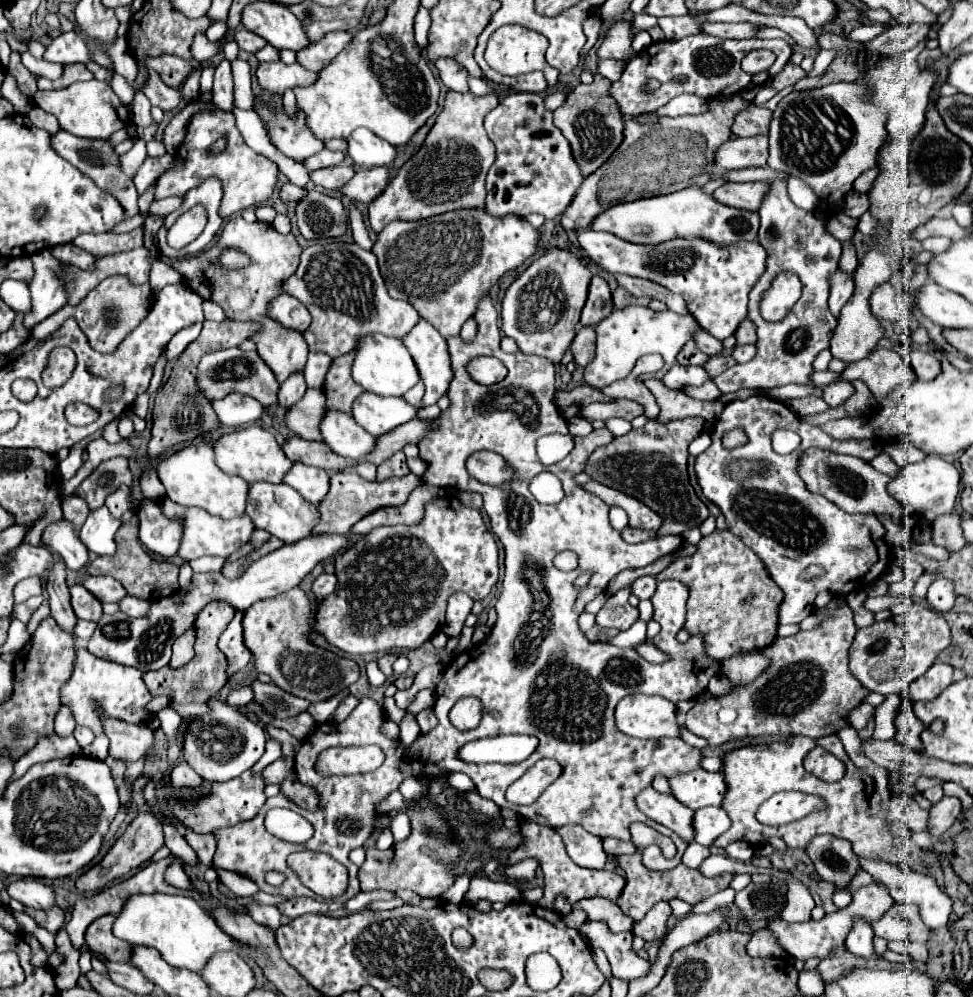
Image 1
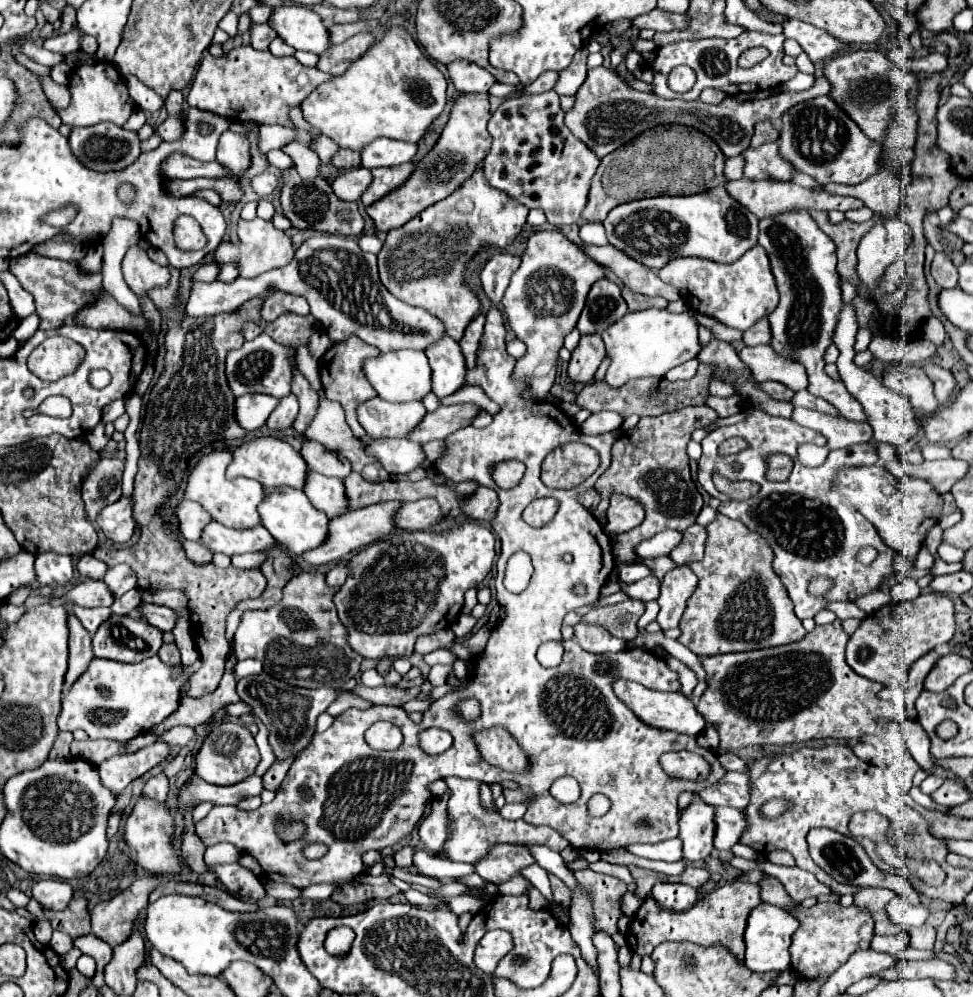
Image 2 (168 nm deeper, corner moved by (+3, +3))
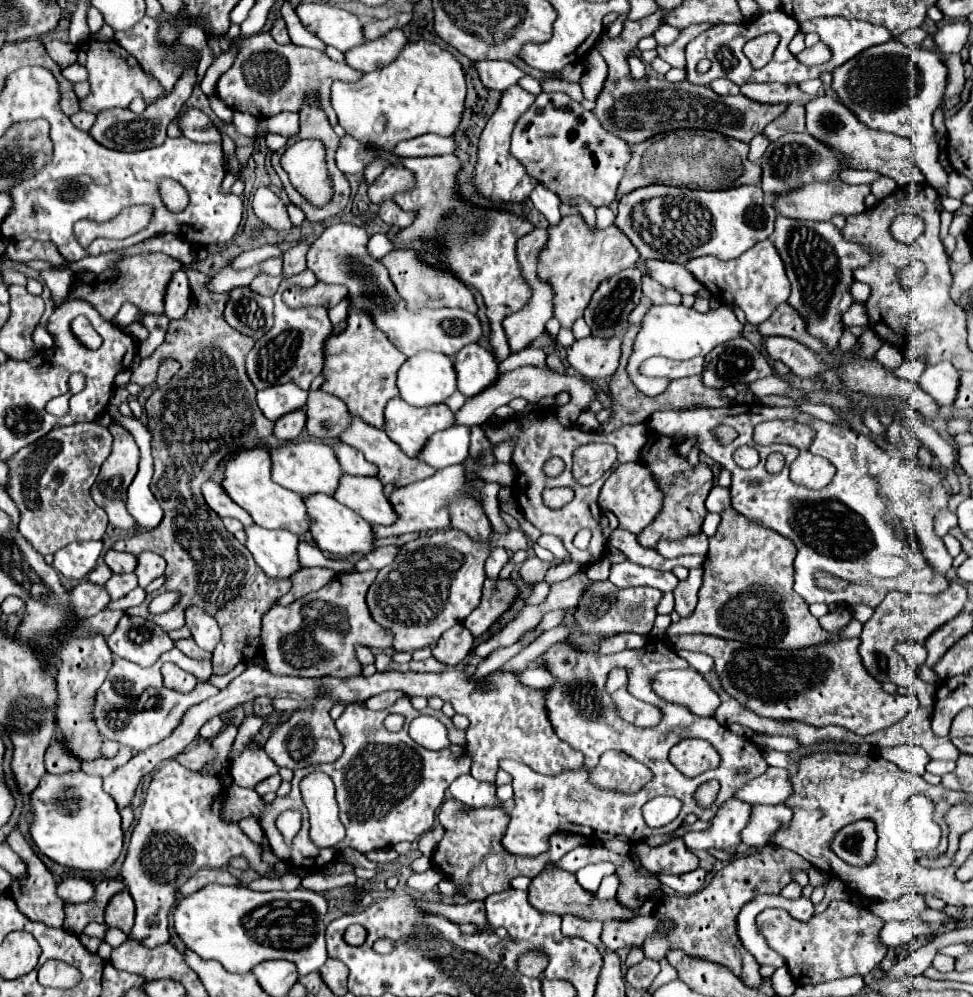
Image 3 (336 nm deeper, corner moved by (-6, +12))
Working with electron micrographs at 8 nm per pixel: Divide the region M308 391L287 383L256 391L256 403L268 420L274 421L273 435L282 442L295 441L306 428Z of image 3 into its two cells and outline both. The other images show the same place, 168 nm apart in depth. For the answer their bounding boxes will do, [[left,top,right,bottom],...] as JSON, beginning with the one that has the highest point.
[[256,383,308,421],[273,408,306,442]]

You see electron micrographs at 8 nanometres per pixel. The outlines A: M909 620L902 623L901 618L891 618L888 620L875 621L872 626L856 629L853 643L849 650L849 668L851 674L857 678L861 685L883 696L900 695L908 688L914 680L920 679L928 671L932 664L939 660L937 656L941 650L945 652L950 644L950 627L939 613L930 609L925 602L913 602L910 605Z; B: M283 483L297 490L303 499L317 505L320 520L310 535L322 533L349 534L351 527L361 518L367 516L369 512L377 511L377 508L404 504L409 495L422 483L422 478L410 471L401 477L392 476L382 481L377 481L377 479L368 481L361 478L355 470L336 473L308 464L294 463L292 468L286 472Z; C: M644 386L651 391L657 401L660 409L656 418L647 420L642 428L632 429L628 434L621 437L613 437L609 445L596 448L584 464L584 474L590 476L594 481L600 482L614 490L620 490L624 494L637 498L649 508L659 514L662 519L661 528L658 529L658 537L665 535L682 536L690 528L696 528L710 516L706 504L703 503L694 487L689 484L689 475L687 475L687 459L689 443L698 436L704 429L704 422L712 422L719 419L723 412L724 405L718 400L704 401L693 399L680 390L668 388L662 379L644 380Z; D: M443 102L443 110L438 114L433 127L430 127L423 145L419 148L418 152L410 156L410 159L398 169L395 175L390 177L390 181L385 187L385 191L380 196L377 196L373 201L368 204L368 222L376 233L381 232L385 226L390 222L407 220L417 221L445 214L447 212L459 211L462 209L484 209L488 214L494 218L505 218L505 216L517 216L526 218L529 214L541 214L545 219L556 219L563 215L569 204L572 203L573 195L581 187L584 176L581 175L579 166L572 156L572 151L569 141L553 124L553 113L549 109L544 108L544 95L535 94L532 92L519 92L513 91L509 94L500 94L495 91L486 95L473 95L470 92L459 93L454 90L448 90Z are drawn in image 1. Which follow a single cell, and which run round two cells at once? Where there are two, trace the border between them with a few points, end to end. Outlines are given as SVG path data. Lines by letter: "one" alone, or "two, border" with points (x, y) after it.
A: one
B: two, border (331, 472), (329, 474), (329, 487), (317, 505)
C: two, border (655, 419), (660, 423), (692, 416), (699, 416), (706, 420)
D: two, border (501, 96), (498, 104), (483, 118), (484, 130), (495, 151), (485, 176), (484, 209)

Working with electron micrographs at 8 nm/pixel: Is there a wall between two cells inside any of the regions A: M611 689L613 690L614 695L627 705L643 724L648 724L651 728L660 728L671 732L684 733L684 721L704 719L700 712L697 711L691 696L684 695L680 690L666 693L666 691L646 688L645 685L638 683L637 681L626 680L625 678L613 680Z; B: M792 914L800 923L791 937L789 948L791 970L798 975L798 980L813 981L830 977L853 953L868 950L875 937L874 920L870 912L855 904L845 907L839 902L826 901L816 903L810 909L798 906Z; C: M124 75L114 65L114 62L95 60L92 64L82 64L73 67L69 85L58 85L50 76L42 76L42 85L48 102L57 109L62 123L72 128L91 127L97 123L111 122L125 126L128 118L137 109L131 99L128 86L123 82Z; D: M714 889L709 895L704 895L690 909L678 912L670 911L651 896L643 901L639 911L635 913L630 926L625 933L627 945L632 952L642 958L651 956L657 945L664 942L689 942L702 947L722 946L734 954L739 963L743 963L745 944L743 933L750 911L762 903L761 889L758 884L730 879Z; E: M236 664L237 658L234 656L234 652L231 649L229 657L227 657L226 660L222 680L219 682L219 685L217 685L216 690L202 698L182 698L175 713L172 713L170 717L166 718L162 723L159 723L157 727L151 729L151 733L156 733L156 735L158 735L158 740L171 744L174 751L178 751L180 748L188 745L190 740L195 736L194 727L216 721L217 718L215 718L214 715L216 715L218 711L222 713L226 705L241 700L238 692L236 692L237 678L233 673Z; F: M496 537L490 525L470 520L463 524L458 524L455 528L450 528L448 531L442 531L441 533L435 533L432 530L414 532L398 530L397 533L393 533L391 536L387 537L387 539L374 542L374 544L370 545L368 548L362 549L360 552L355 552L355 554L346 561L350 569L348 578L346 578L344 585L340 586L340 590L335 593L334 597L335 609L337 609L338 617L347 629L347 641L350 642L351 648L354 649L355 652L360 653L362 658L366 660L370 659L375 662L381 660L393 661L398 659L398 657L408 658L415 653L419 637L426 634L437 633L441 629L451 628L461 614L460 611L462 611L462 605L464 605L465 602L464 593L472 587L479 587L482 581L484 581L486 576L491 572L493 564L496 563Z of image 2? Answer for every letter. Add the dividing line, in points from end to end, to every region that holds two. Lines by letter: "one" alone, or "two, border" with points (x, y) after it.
A: one
B: one
C: two, border (67, 85), (70, 101), (66, 106), (57, 110)
D: one
E: two, border (193, 728), (187, 725), (176, 725), (158, 736)
F: one

